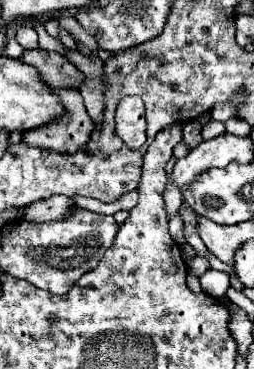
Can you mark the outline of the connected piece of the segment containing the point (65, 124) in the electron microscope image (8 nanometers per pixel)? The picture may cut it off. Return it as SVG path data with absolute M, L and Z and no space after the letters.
M60 88L56 90L56 94L60 96L60 102L66 108L66 112L56 122L48 122L44 126L24 132L22 140L30 146L46 146L48 150L72 154L74 150L86 144L94 122L90 120L78 90Z

